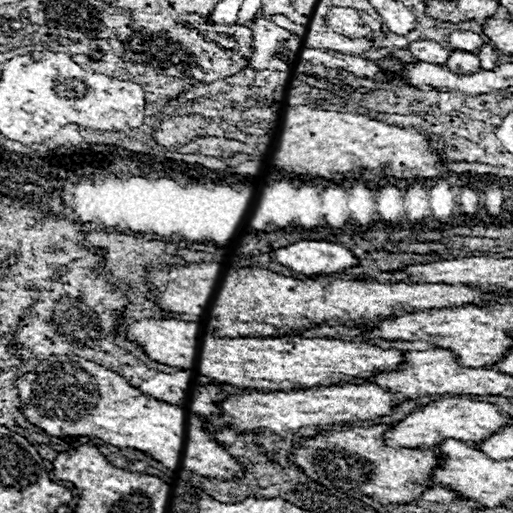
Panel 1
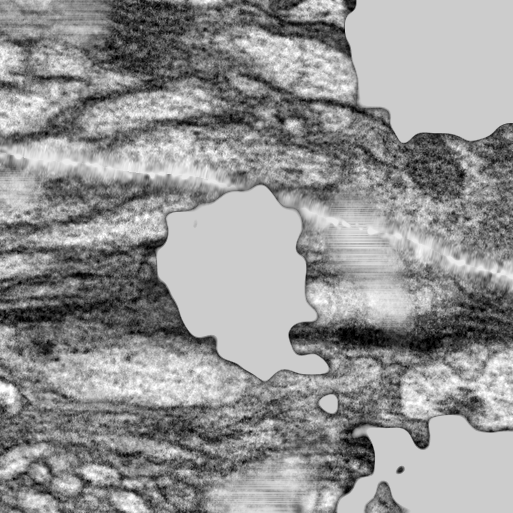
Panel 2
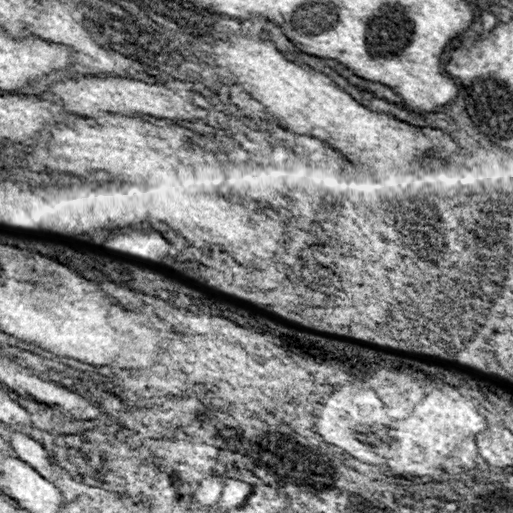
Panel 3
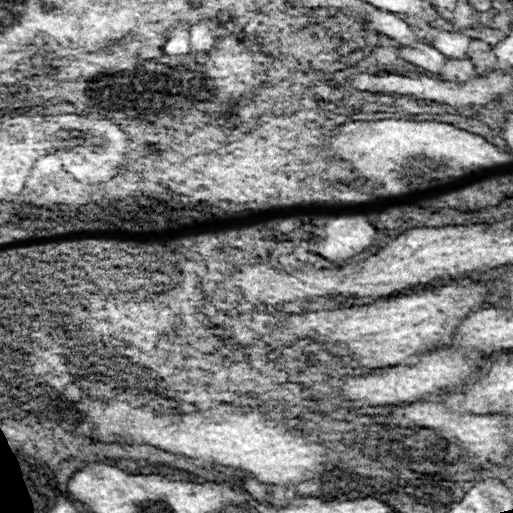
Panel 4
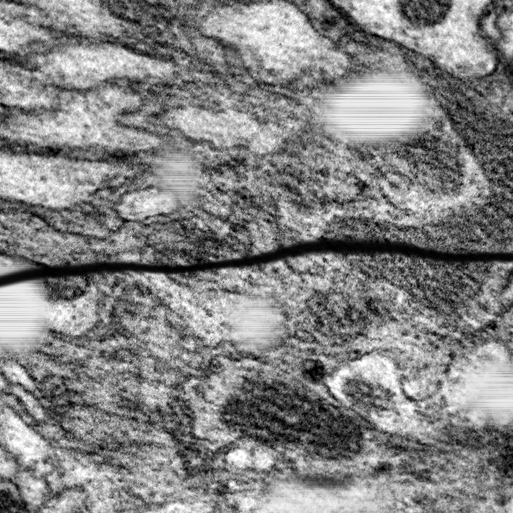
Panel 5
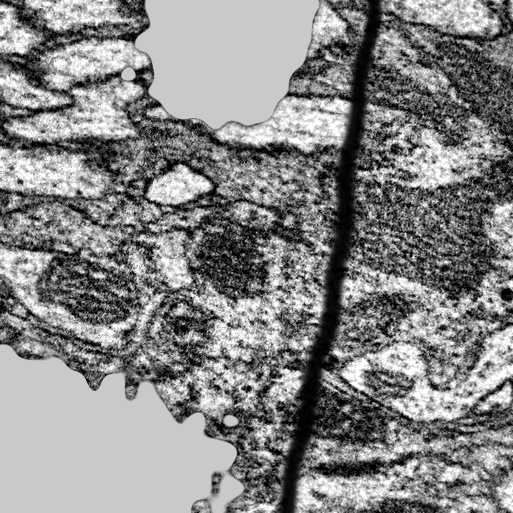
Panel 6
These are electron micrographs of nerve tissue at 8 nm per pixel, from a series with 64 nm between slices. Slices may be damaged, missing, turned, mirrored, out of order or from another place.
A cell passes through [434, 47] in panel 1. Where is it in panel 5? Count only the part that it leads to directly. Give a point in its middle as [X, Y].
[14, 373]

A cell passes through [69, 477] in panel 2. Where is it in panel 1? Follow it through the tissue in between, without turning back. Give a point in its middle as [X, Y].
[464, 40]

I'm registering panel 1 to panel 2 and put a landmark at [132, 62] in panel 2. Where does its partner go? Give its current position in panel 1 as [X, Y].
[346, 457]

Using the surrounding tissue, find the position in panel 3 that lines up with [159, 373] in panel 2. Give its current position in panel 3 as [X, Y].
[98, 325]

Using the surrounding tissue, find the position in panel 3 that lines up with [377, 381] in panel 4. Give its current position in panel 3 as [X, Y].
[130, 102]

